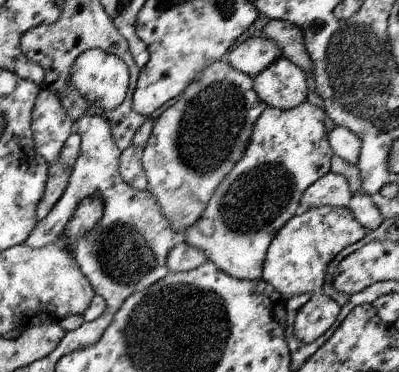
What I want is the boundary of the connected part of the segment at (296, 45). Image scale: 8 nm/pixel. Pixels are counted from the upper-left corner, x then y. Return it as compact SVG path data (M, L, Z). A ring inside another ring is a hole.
M281 19L269 20L262 32L263 37L274 40L281 48L283 57L292 60L304 69L307 77L307 101L323 108L323 99L317 94L315 78L313 78L313 60L309 58L303 42L303 32L289 21Z

